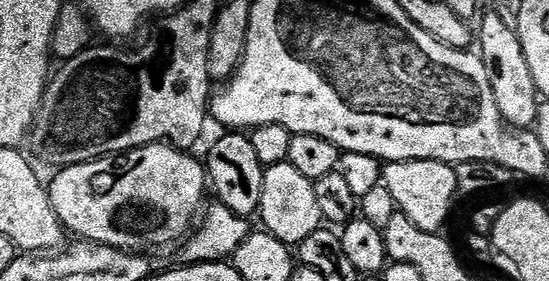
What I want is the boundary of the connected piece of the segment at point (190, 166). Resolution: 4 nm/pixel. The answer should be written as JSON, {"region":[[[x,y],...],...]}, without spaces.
{"region":[[[167,142],[147,144],[141,148],[132,148],[129,152],[102,156],[98,160],[59,169],[53,176],[56,177],[52,181],[49,179],[46,187],[52,209],[61,225],[71,235],[73,232],[76,235],[73,237],[79,238],[81,241],[105,244],[111,248],[148,250],[144,248],[160,248],[163,244],[170,243],[171,240],[179,241],[189,235],[190,229],[205,203],[205,165],[201,161],[199,164],[192,154],[173,148]]]}

